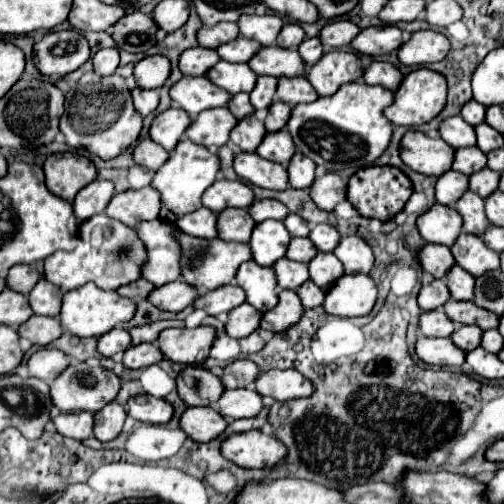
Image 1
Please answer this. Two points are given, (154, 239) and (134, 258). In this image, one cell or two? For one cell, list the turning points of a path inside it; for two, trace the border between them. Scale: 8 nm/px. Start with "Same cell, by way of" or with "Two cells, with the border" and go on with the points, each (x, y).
Two cells, with the border (136, 228), (136, 232), (139, 233), (139, 237), (144, 241), (144, 244), (147, 248), (148, 261), (147, 264), (143, 267), (143, 277)

